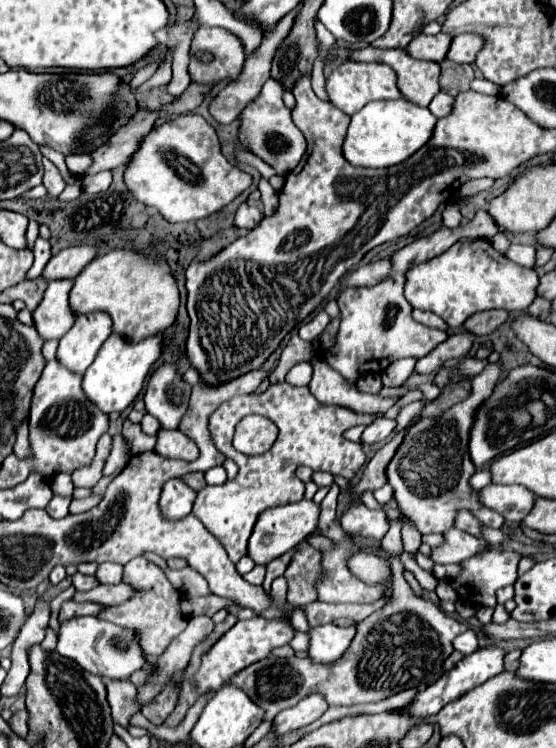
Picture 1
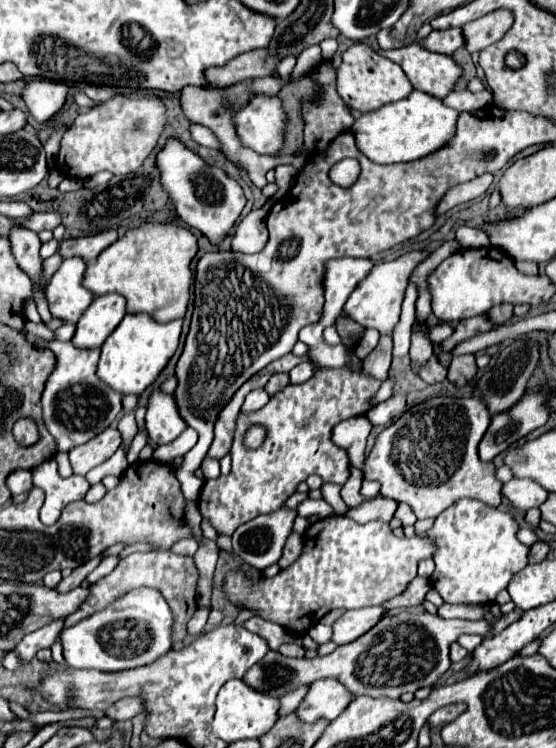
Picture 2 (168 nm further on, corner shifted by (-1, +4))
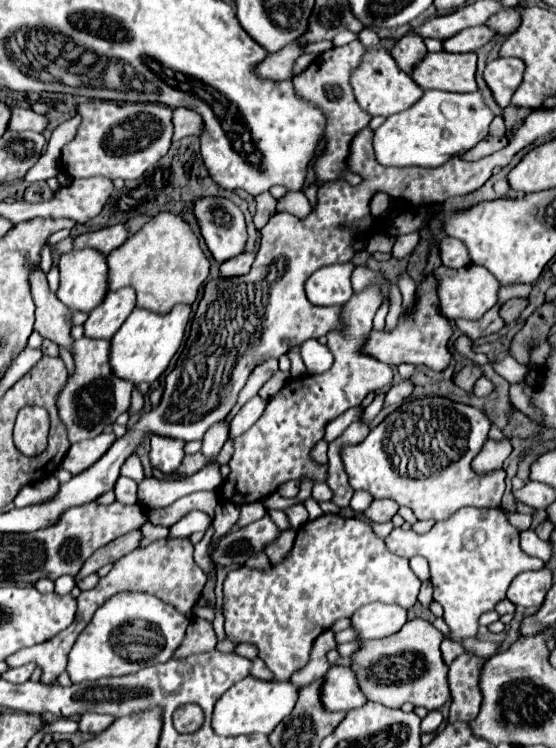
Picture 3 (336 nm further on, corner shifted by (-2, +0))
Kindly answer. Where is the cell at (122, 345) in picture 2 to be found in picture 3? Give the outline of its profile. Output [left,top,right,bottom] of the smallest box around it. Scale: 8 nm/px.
[110,304,190,384]

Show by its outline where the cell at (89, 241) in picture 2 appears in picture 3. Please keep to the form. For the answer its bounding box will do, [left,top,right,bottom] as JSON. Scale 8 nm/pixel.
[74,224,126,256]

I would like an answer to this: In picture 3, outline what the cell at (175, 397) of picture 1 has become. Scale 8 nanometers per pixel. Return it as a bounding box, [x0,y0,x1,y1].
[150,436,184,472]

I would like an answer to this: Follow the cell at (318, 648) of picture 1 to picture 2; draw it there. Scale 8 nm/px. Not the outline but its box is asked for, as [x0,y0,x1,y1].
[333,606,385,644]

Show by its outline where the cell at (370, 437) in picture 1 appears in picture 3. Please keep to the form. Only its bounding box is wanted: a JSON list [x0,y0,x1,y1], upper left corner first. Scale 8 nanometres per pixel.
[384,382,412,406]

